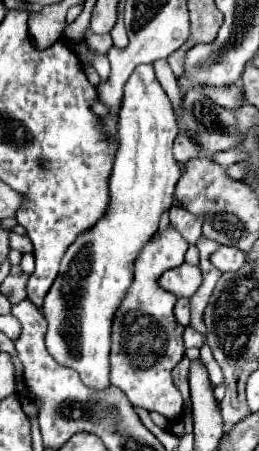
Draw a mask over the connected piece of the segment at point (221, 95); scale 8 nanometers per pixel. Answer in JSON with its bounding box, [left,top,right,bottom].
[203,85,243,109]

